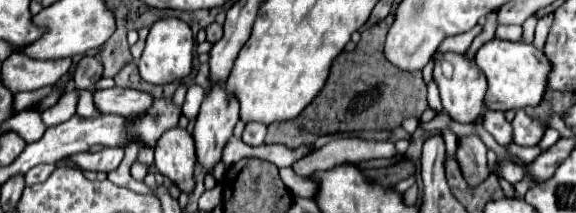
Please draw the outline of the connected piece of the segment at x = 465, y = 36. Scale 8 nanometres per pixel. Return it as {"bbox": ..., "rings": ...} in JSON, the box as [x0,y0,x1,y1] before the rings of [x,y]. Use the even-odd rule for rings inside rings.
{"bbox":[436,25,482,53],"rings":[[[476,25],[476,27],[474,27],[474,29],[470,29],[468,33],[460,33],[460,35],[446,37],[446,39],[440,43],[440,47],[438,47],[436,51],[438,51],[438,53],[444,53],[444,51],[464,53],[464,51],[470,47],[472,39],[474,39],[478,33],[482,33],[482,25]]]}

